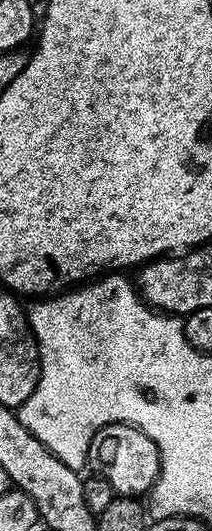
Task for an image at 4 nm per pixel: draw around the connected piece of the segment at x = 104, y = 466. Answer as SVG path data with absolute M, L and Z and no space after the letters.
M106 424L93 434L87 451L88 469L94 475L107 480L112 493L119 498L139 498L150 493L159 477L159 451L157 446L140 428L132 424Z

